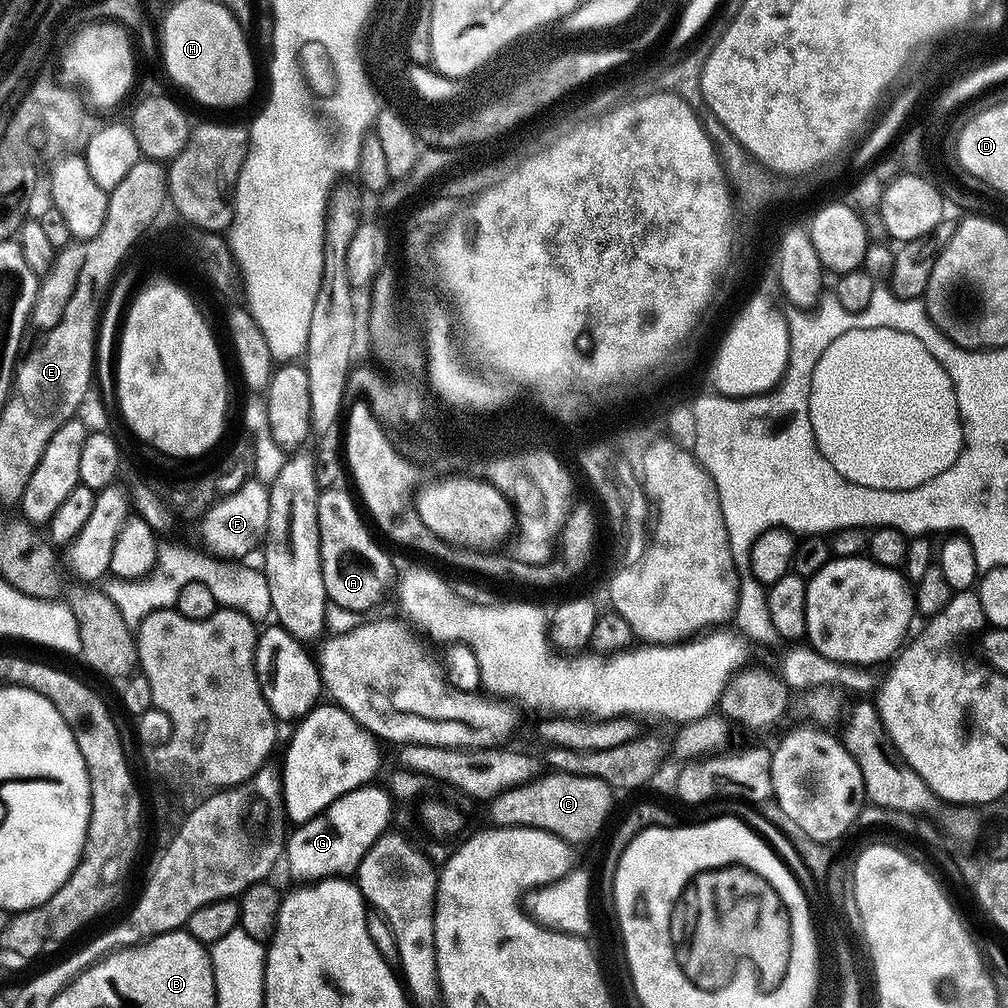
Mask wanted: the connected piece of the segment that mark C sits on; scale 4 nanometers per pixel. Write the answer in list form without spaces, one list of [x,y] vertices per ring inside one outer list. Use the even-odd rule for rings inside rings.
[[[549,771],[535,780],[514,790],[498,794],[487,805],[488,816],[497,828],[533,828],[546,830],[573,846],[592,840],[604,828],[612,812],[614,789],[596,777],[582,777],[578,774]]]

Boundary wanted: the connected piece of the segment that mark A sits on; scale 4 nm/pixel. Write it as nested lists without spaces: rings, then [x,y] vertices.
[[[344,486],[326,488],[318,498],[322,582],[326,582],[326,594],[331,603],[339,608],[363,614],[370,611],[387,594],[388,587],[392,584],[392,560],[380,549],[379,542],[368,533],[369,525],[353,493],[349,492]]]

